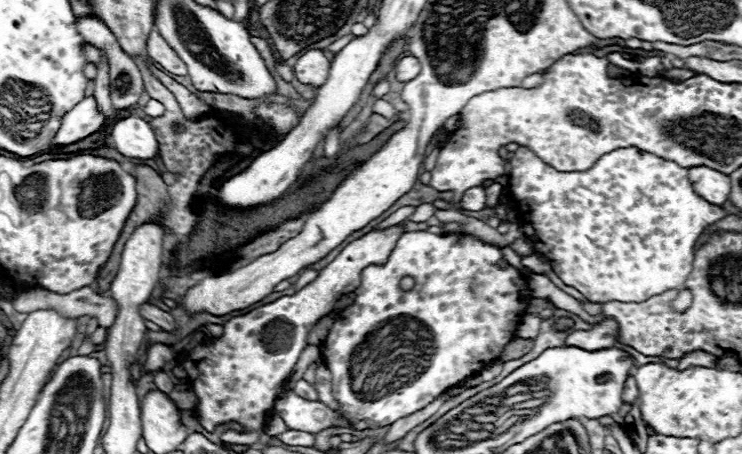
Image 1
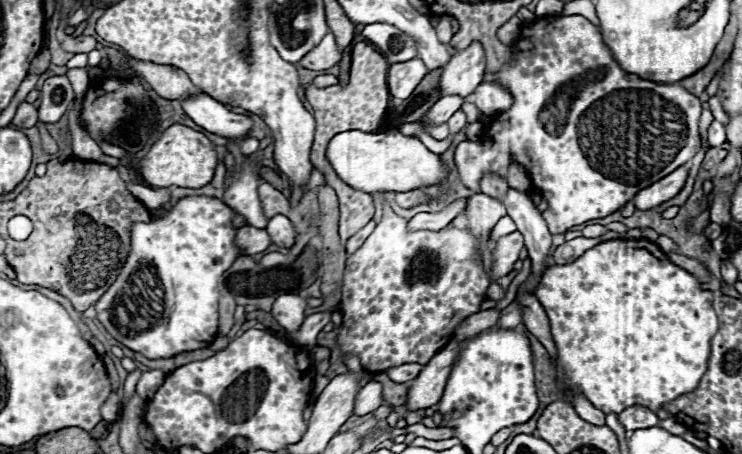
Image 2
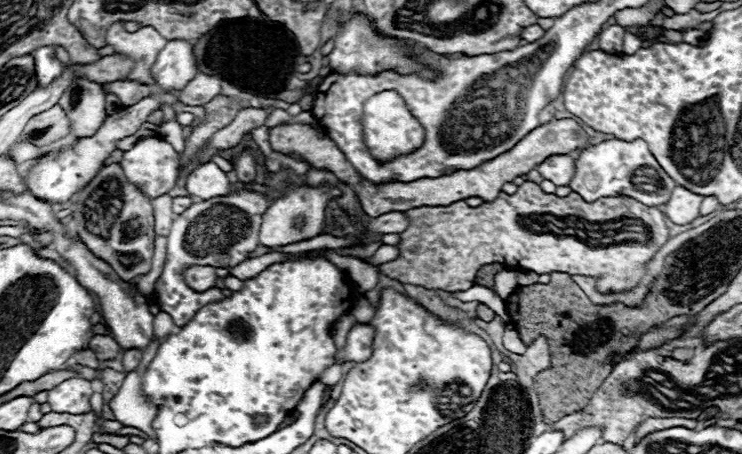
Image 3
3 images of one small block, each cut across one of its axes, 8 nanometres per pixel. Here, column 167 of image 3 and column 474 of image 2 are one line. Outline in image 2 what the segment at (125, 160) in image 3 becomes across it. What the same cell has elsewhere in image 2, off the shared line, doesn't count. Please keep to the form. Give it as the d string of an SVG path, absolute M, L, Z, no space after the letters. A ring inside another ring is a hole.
M546 16L530 26L524 24L518 42L512 46L510 62L496 74L486 72L484 82L502 84L514 102L506 112L490 118L482 140L464 140L456 146L454 162L460 182L468 190L480 192L482 176L496 174L506 178L510 162L520 164L550 206L542 218L552 234L564 234L586 220L610 216L632 200L636 192L668 176L700 150L700 100L678 84L658 84L622 70L602 42L598 28L584 16Z

